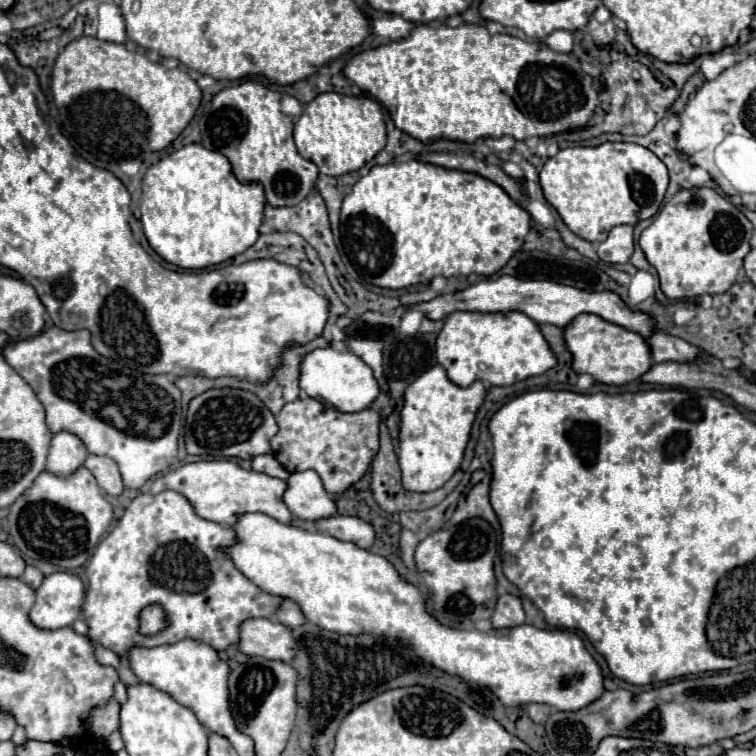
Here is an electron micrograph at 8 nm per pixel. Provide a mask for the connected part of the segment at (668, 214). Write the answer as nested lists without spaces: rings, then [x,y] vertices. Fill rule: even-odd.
[[[709,187],[701,189],[681,189],[673,195],[653,217],[653,223],[641,233],[639,245],[645,251],[647,261],[657,269],[661,279],[661,289],[671,299],[695,299],[699,295],[725,293],[743,269],[743,259],[749,253],[749,239],[753,235],[753,225],[749,219],[725,197]]]

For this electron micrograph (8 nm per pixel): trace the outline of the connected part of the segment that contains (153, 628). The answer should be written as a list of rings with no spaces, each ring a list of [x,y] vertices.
[[[147,605],[141,613],[139,613],[139,633],[141,635],[157,635],[163,629],[167,629],[167,615],[163,611],[161,605]]]

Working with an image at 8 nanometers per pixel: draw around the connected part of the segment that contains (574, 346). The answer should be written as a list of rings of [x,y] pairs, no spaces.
[[[579,315],[569,327],[565,327],[565,341],[573,353],[573,369],[583,375],[593,375],[595,381],[605,385],[625,385],[639,379],[653,365],[649,343],[629,329],[601,319],[599,315]]]

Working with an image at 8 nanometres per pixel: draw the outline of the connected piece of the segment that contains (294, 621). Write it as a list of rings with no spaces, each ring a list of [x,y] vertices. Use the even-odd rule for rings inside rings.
[[[285,599],[285,601],[283,601],[283,605],[279,607],[275,619],[281,621],[283,625],[289,625],[291,629],[295,629],[295,627],[307,623],[307,619],[305,619],[305,615],[301,613],[299,605],[297,605],[295,601],[291,601],[291,599]]]

